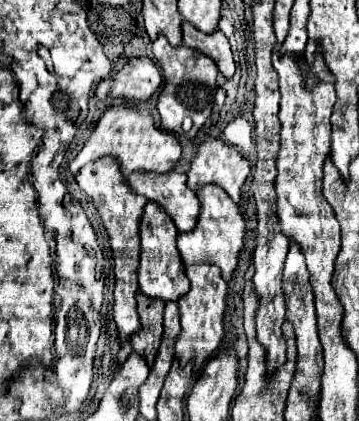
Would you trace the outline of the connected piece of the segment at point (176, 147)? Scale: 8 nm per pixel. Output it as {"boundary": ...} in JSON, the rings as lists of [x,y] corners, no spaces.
{"boundary":[[[110,107],[100,117],[96,129],[92,131],[90,139],[86,141],[84,149],[76,155],[76,159],[70,163],[70,171],[76,175],[86,163],[104,157],[114,155],[118,157],[122,165],[122,173],[128,177],[132,171],[154,171],[154,173],[168,173],[174,169],[176,161],[180,159],[180,143],[174,133],[168,133],[160,127],[156,127],[154,119],[150,115],[140,115],[136,107]]]}

